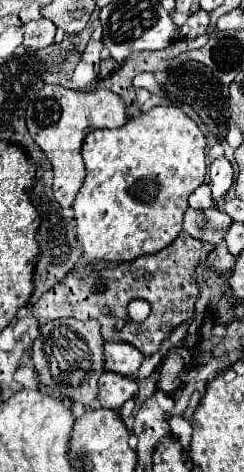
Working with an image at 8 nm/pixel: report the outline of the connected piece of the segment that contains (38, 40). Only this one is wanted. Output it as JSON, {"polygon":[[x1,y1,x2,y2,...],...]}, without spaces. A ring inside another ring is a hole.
{"polygon":[[32,20,24,26,24,32,26,32,24,46,38,50,38,48,46,48,52,44,56,26,50,20]]}

